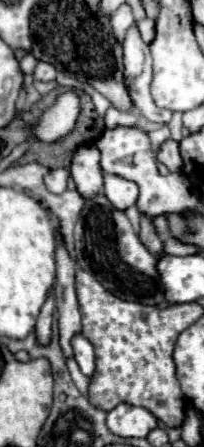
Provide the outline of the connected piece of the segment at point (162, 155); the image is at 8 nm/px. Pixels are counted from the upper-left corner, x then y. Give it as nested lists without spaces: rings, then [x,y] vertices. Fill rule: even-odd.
[[[167,139],[161,149],[157,151],[157,161],[163,163],[169,171],[181,171],[181,155],[179,155],[179,143],[173,139]]]

